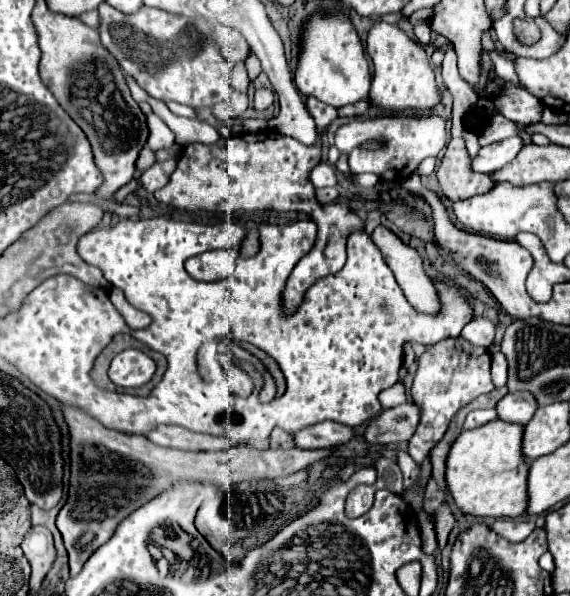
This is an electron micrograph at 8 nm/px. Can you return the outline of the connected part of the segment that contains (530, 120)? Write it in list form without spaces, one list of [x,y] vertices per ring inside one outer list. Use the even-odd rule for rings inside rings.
[[[504,80],[502,92],[498,96],[498,110],[508,120],[522,122],[522,124],[536,124],[536,122],[540,122],[544,106],[536,96],[528,94],[514,82]]]

